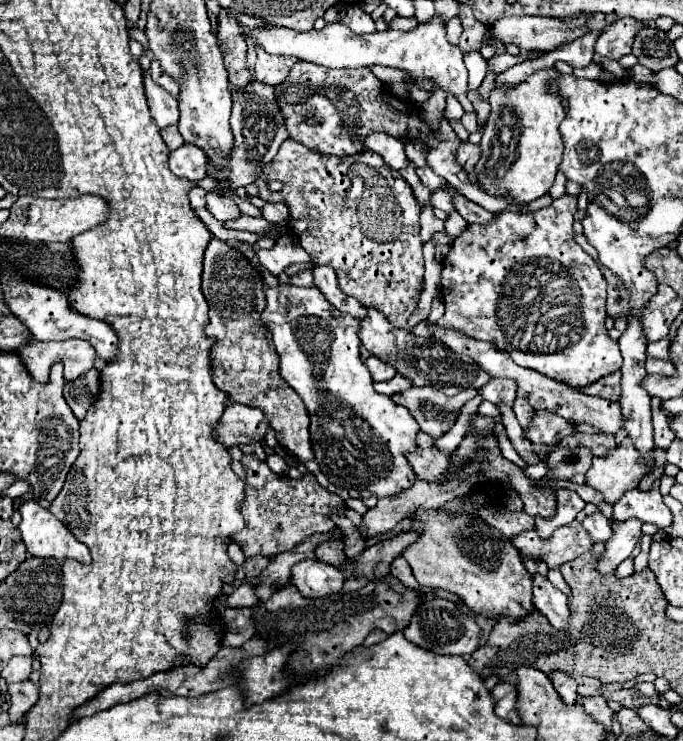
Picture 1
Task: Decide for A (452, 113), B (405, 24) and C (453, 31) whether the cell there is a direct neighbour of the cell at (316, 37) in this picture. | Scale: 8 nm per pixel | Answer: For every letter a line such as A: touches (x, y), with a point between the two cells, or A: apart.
A: touches (457, 100)
B: touches (402, 30)
C: touches (446, 36)

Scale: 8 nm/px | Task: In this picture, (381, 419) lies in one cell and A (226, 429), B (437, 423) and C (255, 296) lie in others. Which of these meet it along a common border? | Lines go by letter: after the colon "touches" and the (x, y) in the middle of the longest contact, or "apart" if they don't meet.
A: apart
B: touches (407, 410)
C: touches (283, 377)

